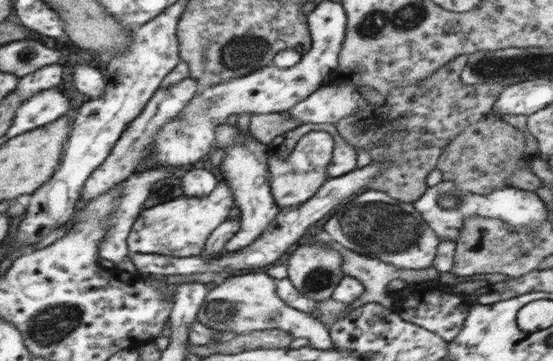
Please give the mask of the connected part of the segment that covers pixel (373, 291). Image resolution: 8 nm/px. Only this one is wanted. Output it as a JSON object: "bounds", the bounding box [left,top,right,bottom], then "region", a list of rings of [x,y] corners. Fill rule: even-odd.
{"bounds":[325,238,439,312],"region":[[[325,238],[327,245],[332,249],[337,249],[337,252],[341,257],[343,257],[343,271],[344,276],[349,276],[355,278],[363,287],[364,291],[354,299],[350,304],[348,304],[347,312],[355,309],[363,304],[386,304],[388,303],[389,297],[387,290],[387,284],[393,280],[402,280],[402,283],[407,284],[419,284],[425,283],[426,281],[436,281],[439,277],[439,272],[437,272],[434,267],[432,269],[421,269],[421,270],[404,270],[398,271],[397,267],[390,265],[389,263],[384,263],[380,258],[365,256],[364,254],[356,253],[354,250],[346,249],[344,246],[340,246],[336,242],[332,242],[330,239]]]}

